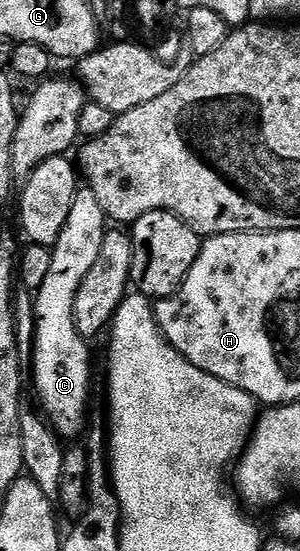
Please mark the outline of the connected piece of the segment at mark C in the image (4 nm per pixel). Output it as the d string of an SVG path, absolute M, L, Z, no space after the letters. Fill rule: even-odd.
M89 187L79 188L76 199L72 199L72 211L68 211L68 223L64 223L60 239L56 239L50 249L52 264L48 276L33 294L36 315L36 335L32 350L34 385L42 400L41 412L63 439L81 438L87 428L86 408L90 405L90 376L94 369L90 366L87 338L82 337L76 327L74 308L80 285L84 283L88 271L92 271L95 266L96 259L100 256L100 247L104 247L107 228L108 218L104 207L100 207L100 202L96 199L96 191Z

